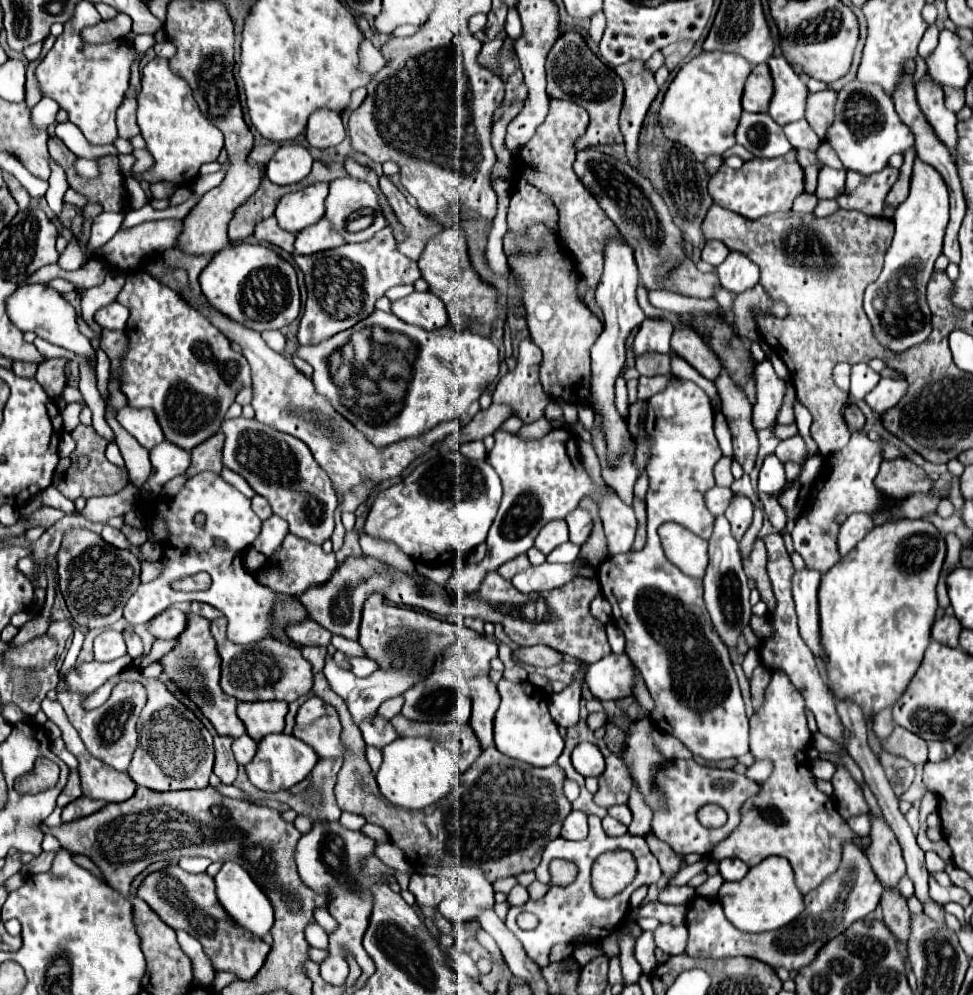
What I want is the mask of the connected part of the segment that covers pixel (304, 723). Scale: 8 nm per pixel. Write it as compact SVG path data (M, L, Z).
M311 696L301 704L293 736L311 746L321 760L343 758L347 752L341 740L341 722L337 712L317 696Z

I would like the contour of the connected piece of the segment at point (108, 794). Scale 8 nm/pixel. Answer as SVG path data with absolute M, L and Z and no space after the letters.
M45 698L43 704L41 704L41 710L47 714L47 718L49 718L51 722L55 722L55 724L59 726L61 738L63 738L63 742L65 742L65 748L67 748L67 750L77 758L77 762L79 762L79 776L81 776L83 796L89 796L89 798L93 798L93 800L105 800L105 802L123 802L123 800L127 800L127 798L131 798L131 796L135 794L137 784L135 784L125 772L117 772L117 770L113 770L111 766L105 766L101 760L93 758L93 756L85 750L85 744L81 742L81 738L79 738L79 734L75 732L75 728L69 726L69 720L65 718L65 712L61 710L61 704L59 704L59 702L53 702L53 700Z

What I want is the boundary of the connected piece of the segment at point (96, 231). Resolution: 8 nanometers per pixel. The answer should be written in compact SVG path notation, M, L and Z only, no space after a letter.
M125 206L123 212L101 212L91 220L91 238L89 238L89 246L91 248L99 248L105 242L109 242L117 230L123 224L125 214L131 210L131 206Z

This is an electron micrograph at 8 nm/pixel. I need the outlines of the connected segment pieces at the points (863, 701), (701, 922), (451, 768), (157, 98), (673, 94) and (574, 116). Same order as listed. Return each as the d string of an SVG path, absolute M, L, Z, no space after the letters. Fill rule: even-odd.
M893 518L883 522L881 526L875 526L847 556L843 556L827 574L821 576L821 586L819 586L819 614L821 614L821 644L827 652L829 664L827 664L827 678L829 678L829 686L835 692L835 698L843 698L843 700L851 700L857 702L865 716L869 714L877 714L879 710L893 706L897 702L897 698L903 694L905 686L909 684L909 680L913 678L913 674L917 672L921 660L923 660L923 652L927 650L929 642L931 642L931 626L935 620L935 612L937 612L937 596L935 596L935 586L939 580L939 572L945 560L945 540L939 534L939 530L927 522L927 520L907 520L907 518Z
M845 842L843 844L843 856L837 872L833 872L829 878L821 882L819 888L809 892L805 896L805 910L789 922L789 926L783 926L781 930L775 932L765 932L765 934L747 934L737 930L723 914L721 904L715 898L695 898L689 902L689 912L687 912L687 948L685 952L691 958L723 958L723 956L749 956L757 958L773 968L785 966L787 970L799 970L801 966L807 966L817 950L835 938L837 934L845 932L849 924L855 920L865 918L871 914L883 894L883 886L879 878L875 876L865 852L853 844Z
M397 738L389 746L385 746L381 754L383 762L375 774L379 790L389 802L407 810L421 810L437 802L451 792L451 788L459 782L461 776L461 772L457 770L457 762L449 754L449 750L441 748L429 738Z
M153 58L143 68L141 78L141 94L139 94L139 112L137 122L141 128L141 136L145 138L145 148L153 156L155 164L133 177L138 181L150 184L156 182L173 182L177 186L191 184L197 178L201 164L215 162L223 148L223 134L201 114L189 84L169 70L169 62L165 58Z
M701 52L681 66L665 92L659 124L671 142L687 146L697 162L711 154L723 154L735 146L735 128L741 118L741 94L749 76L749 62L729 52Z
M551 100L549 116L537 128L537 134L521 148L517 162L517 190L511 196L511 224L515 232L523 232L533 222L545 222L559 242L573 254L577 270L589 286L597 286L603 272L603 248L607 238L619 234L597 200L585 190L573 172L573 142L585 132L589 116L585 108L569 100Z

